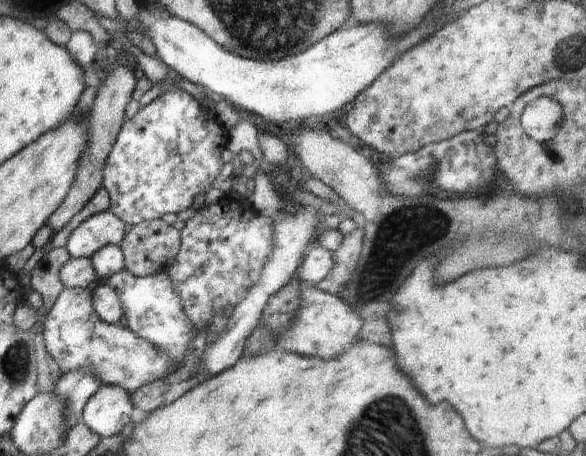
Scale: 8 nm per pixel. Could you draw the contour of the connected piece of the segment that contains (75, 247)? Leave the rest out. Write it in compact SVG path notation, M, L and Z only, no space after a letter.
M103 211L81 222L64 247L73 258L90 258L107 244L120 246L127 229L128 226L113 212Z

